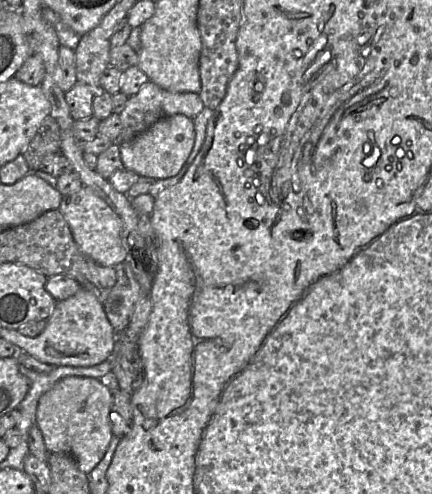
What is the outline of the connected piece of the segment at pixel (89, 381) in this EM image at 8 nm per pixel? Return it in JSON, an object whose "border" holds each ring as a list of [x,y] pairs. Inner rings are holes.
{"border":[[[68,376],[57,381],[41,396],[37,409],[37,424],[46,448],[51,453],[67,453],[75,458],[86,474],[105,456],[113,433],[110,412],[113,393],[101,380],[91,377]]]}

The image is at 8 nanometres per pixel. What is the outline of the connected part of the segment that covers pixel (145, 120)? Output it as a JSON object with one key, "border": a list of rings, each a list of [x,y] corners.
{"border":[[[148,81],[135,95],[128,98],[125,108],[119,114],[121,131],[116,143],[121,144],[131,141],[164,117],[183,114],[193,120],[204,108],[205,105],[197,93],[173,93],[161,88],[152,81]]]}

